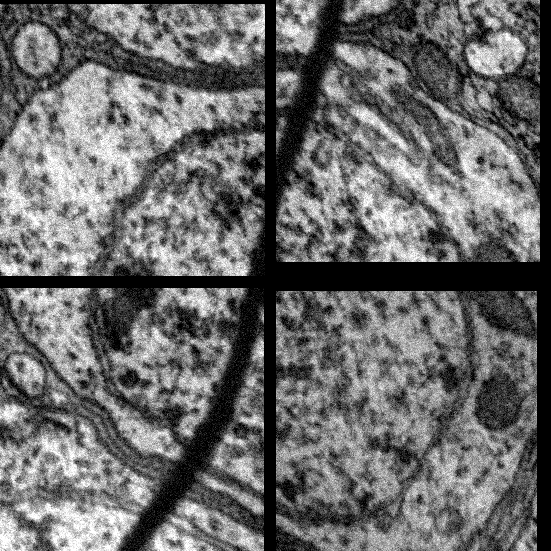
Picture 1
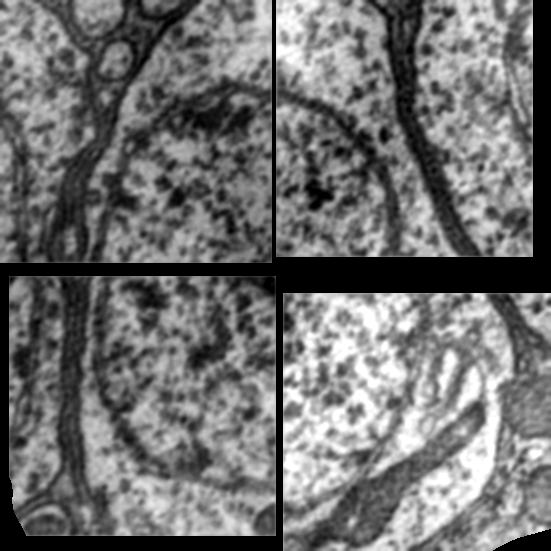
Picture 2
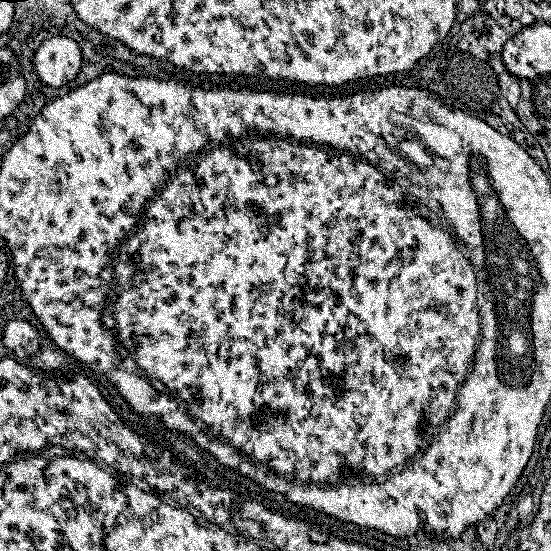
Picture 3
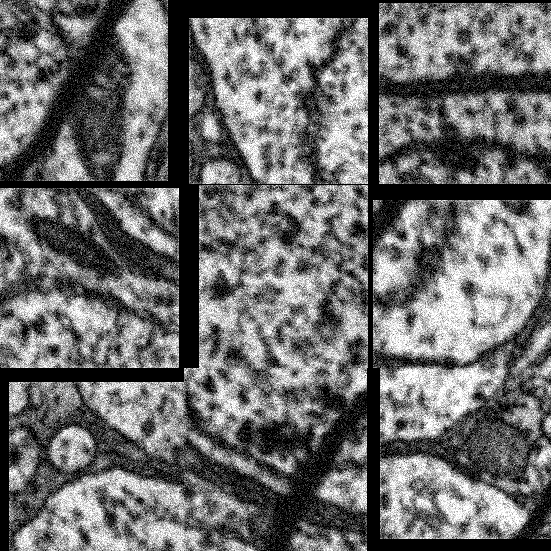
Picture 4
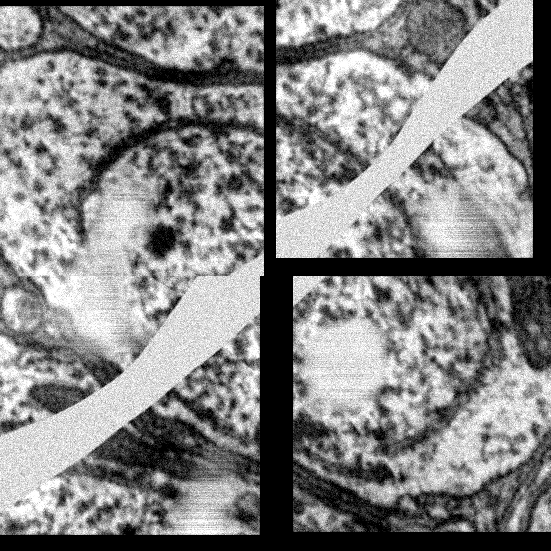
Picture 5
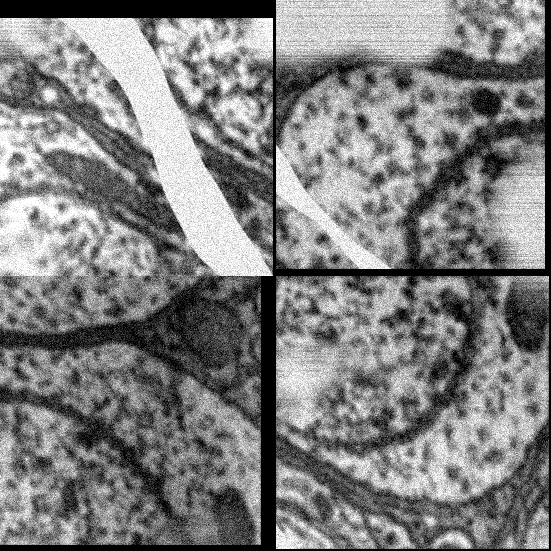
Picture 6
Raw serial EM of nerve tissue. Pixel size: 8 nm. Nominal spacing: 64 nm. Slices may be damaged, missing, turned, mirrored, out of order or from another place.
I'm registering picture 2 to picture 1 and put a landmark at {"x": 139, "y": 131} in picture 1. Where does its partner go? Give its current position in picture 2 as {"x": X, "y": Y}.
{"x": 345, "y": 79}

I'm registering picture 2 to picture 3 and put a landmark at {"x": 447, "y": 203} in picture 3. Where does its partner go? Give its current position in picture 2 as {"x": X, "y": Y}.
{"x": 406, "y": 421}

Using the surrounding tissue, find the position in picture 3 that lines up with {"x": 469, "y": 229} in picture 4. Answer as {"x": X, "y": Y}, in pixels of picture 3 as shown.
{"x": 467, "y": 401}

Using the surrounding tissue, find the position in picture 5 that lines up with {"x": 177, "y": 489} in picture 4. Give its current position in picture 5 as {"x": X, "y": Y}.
{"x": 131, "y": 72}

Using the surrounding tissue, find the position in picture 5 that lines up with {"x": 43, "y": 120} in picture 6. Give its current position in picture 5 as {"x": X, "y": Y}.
{"x": 47, "y": 353}

